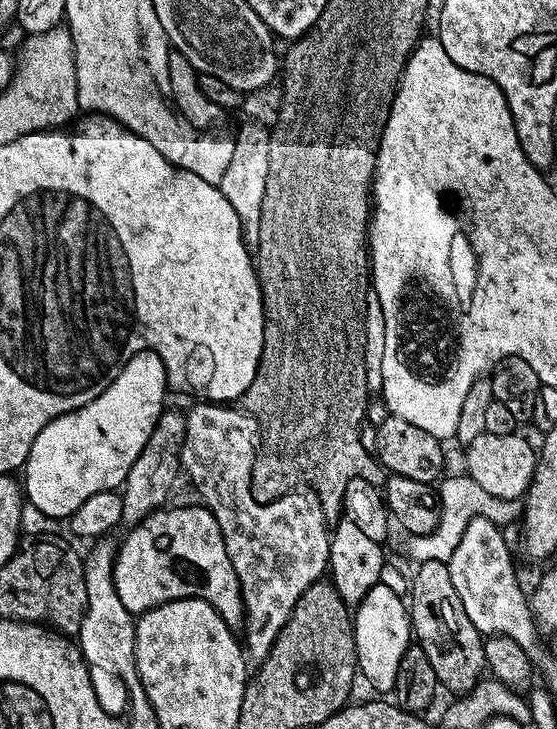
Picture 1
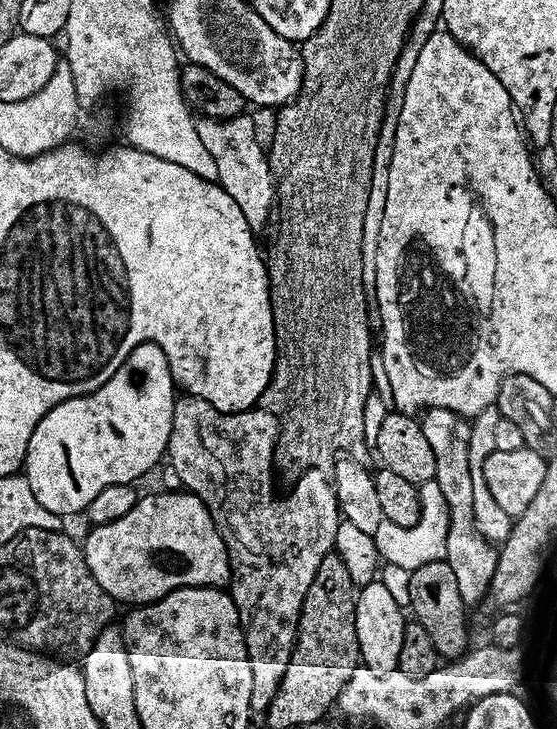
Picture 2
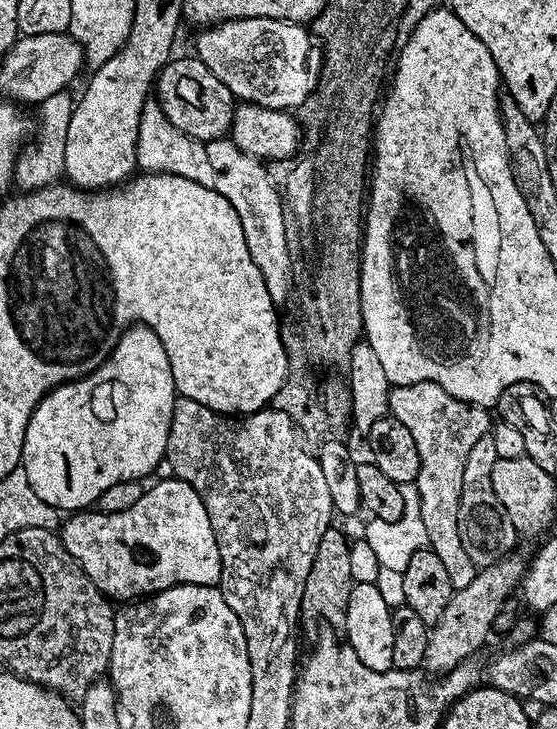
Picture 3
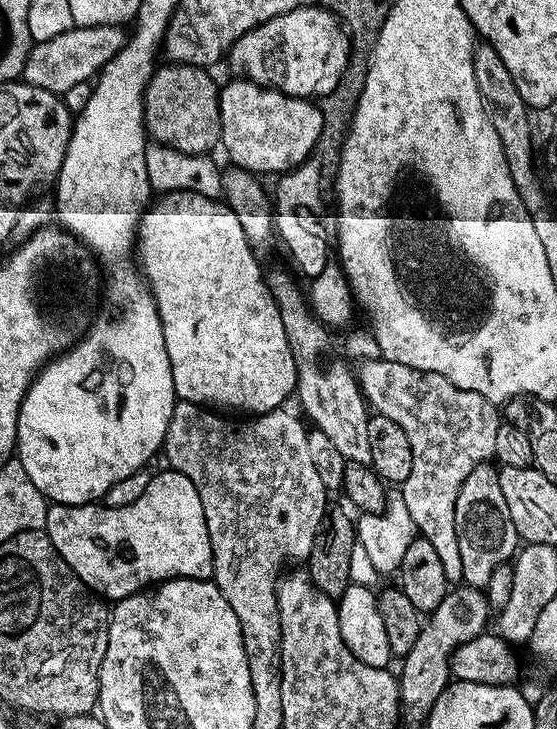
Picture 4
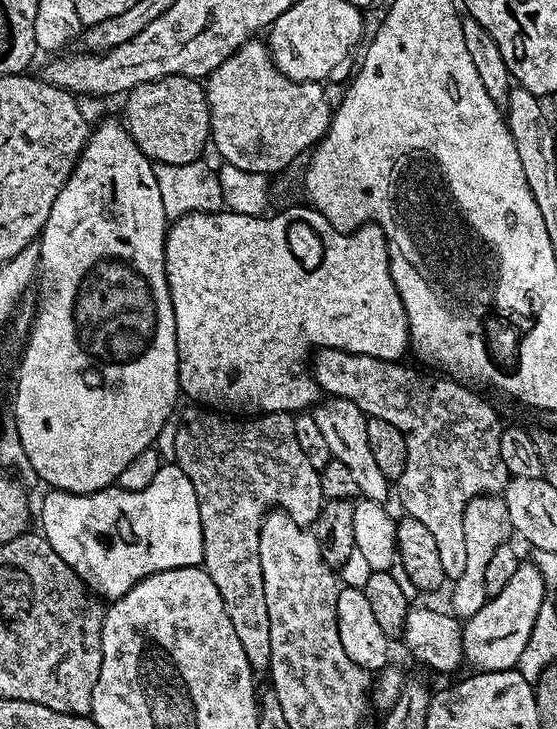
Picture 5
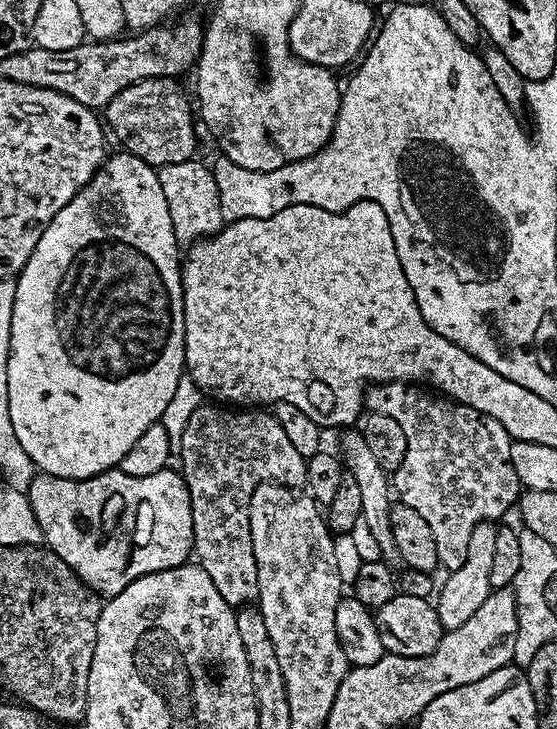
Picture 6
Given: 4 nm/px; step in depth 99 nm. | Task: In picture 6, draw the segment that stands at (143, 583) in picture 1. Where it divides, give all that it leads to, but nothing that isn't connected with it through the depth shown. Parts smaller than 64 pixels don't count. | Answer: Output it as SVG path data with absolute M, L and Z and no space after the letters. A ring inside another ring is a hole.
M118 466L85 480L37 474L30 482L27 494L34 518L38 518L38 526L42 526L44 544L101 598L117 596L130 586L130 582L146 574L189 563L193 555L194 522L190 510L190 490L175 467L158 470L158 474L146 474L146 478L122 474Z

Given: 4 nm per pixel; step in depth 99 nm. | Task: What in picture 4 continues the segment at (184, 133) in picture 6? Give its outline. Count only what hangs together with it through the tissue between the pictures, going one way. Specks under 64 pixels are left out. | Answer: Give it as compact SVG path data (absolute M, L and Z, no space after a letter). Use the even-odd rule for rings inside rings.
M171 62L165 63L165 65L165 68L160 66L153 71L150 82L144 91L144 126L147 135L157 144L165 144L174 150L185 152L186 154L202 156L211 153L213 151L211 148L220 144L220 88L218 84L212 81L211 71L208 68L195 68L193 64L173 64Z

